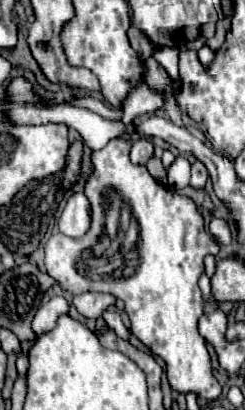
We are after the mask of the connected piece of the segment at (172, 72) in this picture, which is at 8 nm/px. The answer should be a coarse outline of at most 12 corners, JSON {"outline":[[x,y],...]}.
{"outline":[[163,47],[153,57],[171,81],[179,79],[175,47]]}

